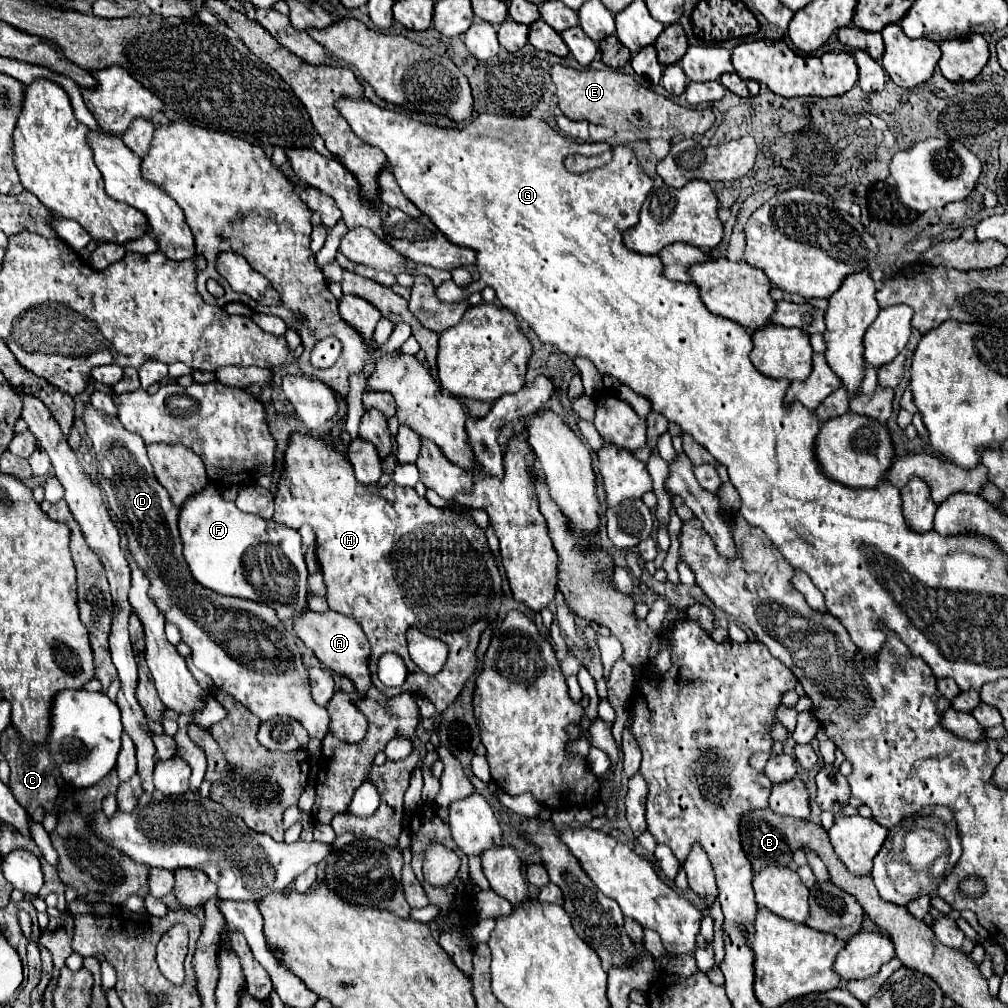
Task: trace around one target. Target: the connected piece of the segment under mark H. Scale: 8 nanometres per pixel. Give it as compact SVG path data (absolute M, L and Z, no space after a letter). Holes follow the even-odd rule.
M298 432L290 436L290 444L284 454L284 474L278 482L274 506L276 522L284 522L295 530L301 527L301 522L308 522L314 528L316 556L328 586L326 600L330 610L352 616L362 626L372 646L368 668L374 688L390 698L402 692L428 698L434 702L438 712L444 712L458 698L464 682L474 674L478 666L476 650L480 644L480 634L498 616L502 602L502 578L494 554L488 548L484 530L478 528L466 514L458 514L452 508L434 508L426 498L418 496L414 488L398 486L394 482L388 482L384 488L360 484L344 454L322 440ZM410 628L418 628L420 632L438 638L448 646L448 660L438 674L426 676L412 660L408 660L406 632ZM386 652L400 654L408 666L406 682L398 688L388 688L378 680L378 660Z

